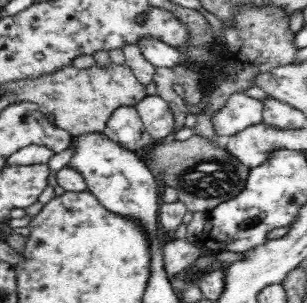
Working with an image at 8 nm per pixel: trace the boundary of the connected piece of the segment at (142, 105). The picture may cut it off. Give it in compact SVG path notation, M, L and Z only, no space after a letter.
M157 95L140 96L135 106L147 133L154 141L161 142L170 138L171 129L175 125L174 113L164 99Z

